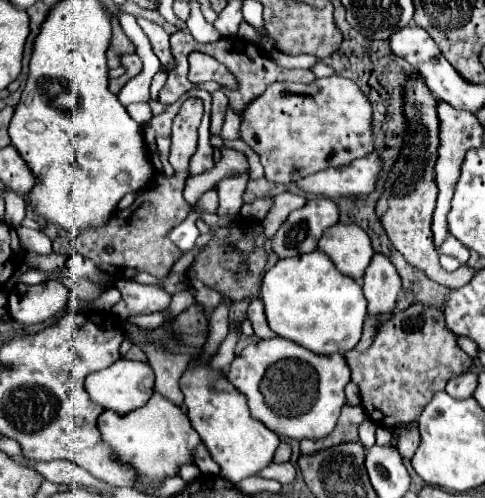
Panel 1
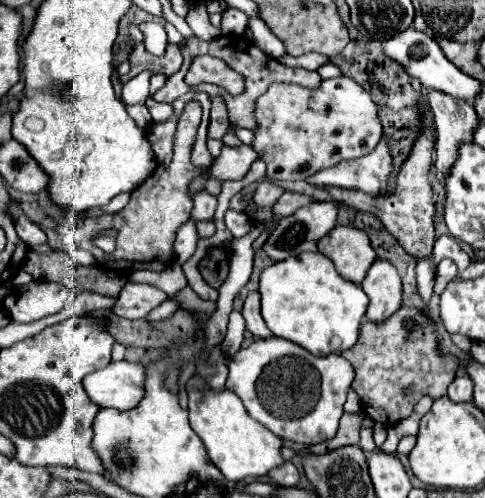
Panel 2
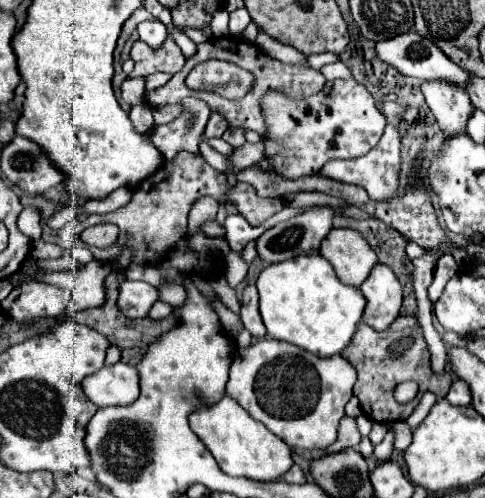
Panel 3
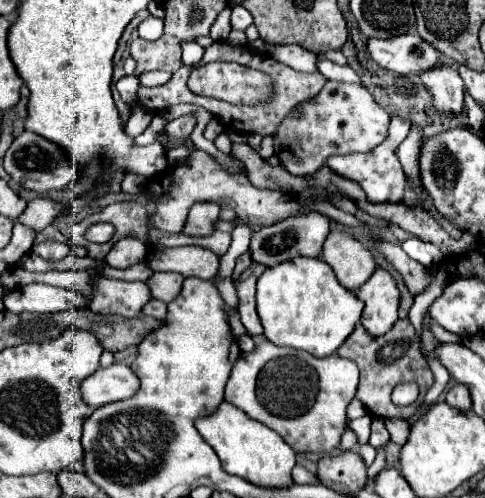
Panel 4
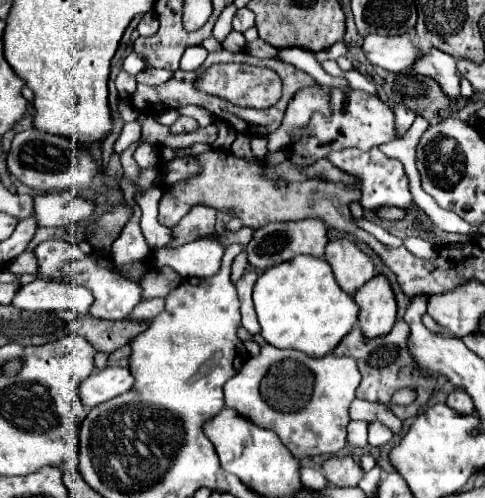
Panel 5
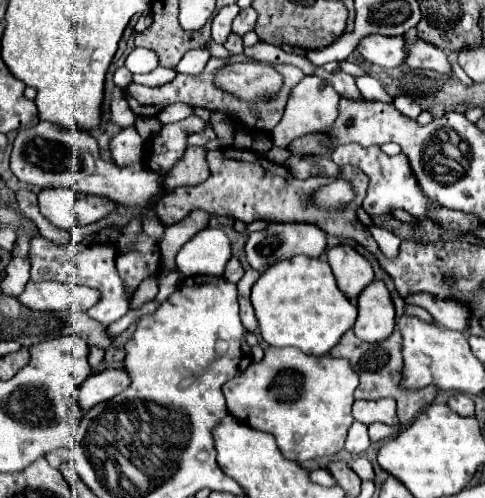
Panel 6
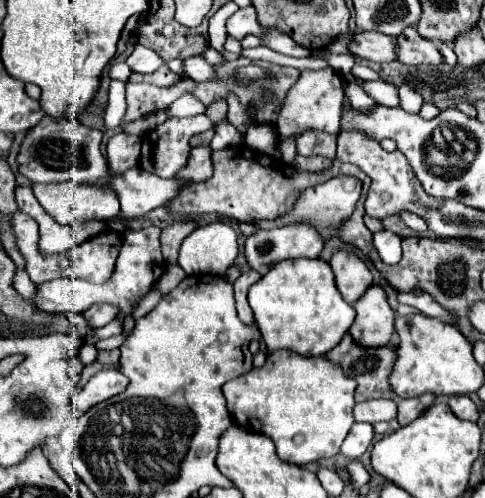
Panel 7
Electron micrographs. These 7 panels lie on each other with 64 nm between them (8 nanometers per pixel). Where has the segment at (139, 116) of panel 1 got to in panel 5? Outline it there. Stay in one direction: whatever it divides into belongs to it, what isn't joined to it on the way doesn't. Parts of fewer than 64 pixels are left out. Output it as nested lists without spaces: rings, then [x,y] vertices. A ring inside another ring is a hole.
[[[134,120],[134,122],[128,122],[124,124],[122,128],[122,134],[118,136],[118,140],[114,142],[114,152],[116,154],[122,154],[124,150],[128,150],[132,144],[136,144],[140,140],[140,124]]]

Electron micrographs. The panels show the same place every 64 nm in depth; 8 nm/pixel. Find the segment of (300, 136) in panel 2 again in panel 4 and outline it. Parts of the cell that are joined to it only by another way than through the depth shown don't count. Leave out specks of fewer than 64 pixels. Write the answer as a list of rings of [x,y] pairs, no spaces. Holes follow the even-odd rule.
[[[326,82],[314,102],[304,106],[302,114],[290,112],[276,130],[276,156],[290,174],[310,176],[332,154],[368,152],[386,140],[390,126],[388,112],[360,84]]]

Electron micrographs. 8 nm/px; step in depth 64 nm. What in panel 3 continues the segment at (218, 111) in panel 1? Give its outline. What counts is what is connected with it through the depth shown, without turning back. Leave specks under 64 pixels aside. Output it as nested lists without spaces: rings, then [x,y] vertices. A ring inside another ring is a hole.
[[[212,112],[212,114],[210,114],[210,120],[208,120],[208,124],[206,124],[206,130],[204,130],[204,138],[214,138],[214,136],[222,136],[226,128],[228,128],[226,120],[224,120],[224,118],[220,116],[220,114]]]

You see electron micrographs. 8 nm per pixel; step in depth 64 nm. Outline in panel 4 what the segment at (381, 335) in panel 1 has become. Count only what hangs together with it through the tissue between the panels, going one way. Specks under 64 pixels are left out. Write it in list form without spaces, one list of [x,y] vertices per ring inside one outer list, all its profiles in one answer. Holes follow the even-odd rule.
[[[398,320],[390,332],[384,336],[368,336],[368,332],[358,324],[354,332],[344,340],[344,344],[338,348],[338,354],[344,358],[350,358],[360,368],[360,384],[356,390],[356,398],[362,400],[362,404],[368,408],[368,412],[374,418],[410,418],[414,412],[422,406],[424,396],[428,388],[434,384],[434,374],[428,368],[428,362],[424,354],[420,352],[420,342],[416,340],[416,330],[408,320]],[[402,382],[418,382],[420,386],[420,398],[410,406],[394,406],[390,400],[392,388]]]

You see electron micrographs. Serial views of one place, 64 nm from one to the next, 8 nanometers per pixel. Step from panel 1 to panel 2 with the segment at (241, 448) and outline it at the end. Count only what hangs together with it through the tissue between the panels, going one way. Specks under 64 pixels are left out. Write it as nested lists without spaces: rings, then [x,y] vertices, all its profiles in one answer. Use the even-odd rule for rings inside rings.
[[[190,378],[186,384],[188,392],[188,412],[190,426],[204,442],[210,460],[228,480],[242,480],[246,476],[262,478],[268,476],[270,470],[280,468],[284,464],[282,446],[284,442],[274,436],[266,426],[252,420],[242,406],[242,400],[234,392],[212,392],[200,378]]]

